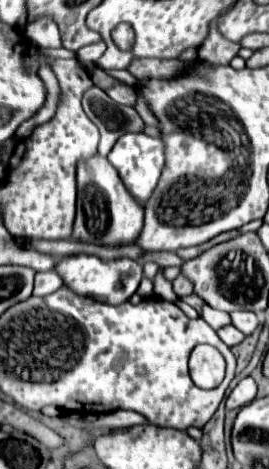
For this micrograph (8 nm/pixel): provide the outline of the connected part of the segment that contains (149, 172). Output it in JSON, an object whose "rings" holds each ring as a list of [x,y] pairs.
{"rings":[[[126,134],[122,136],[112,152],[108,154],[108,162],[118,170],[126,190],[134,196],[134,200],[144,208],[146,206],[146,200],[150,200],[156,184],[158,184],[158,178],[162,174],[162,168],[164,168],[164,144],[160,138],[152,138],[152,136],[146,136],[146,134]]]}

